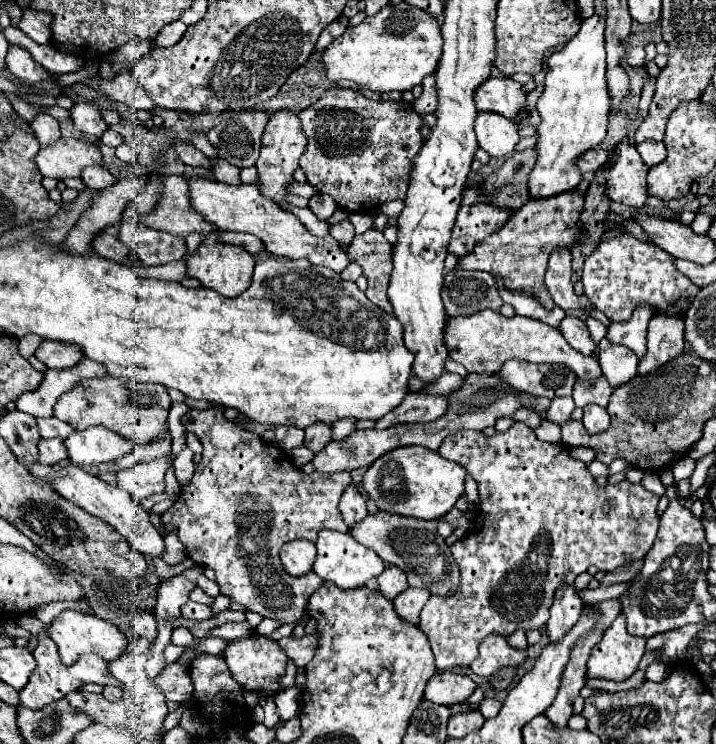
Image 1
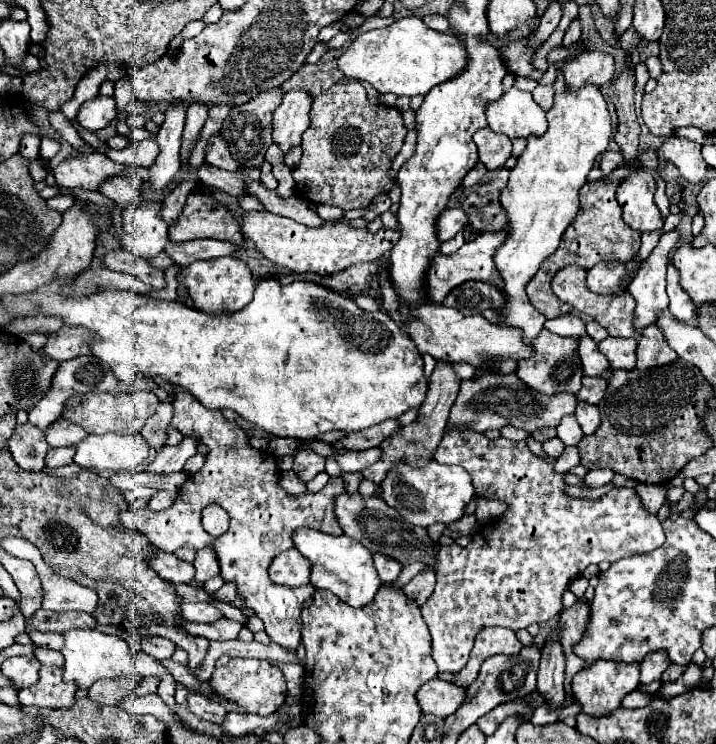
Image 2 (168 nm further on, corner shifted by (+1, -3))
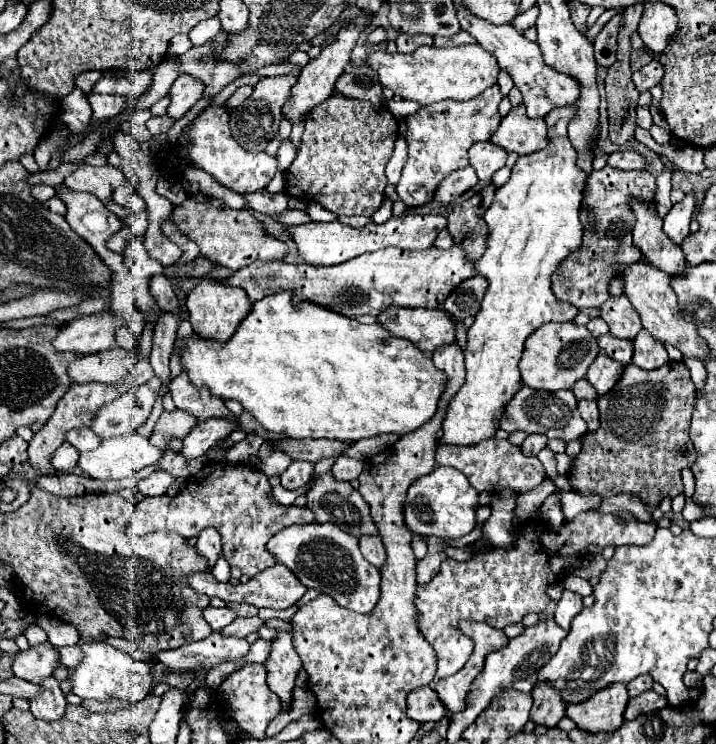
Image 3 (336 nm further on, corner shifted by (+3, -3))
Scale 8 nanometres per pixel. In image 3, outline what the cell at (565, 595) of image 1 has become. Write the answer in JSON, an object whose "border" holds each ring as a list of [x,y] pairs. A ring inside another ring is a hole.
{"border":[[[541,681],[533,687],[533,711],[531,721],[545,727],[555,727],[565,717],[565,703],[561,691],[549,681]]]}

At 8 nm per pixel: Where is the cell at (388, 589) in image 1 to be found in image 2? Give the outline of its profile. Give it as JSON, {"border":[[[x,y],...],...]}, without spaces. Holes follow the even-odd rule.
{"border":[[[373,555],[373,561],[375,561],[375,569],[377,569],[383,583],[395,581],[403,569],[403,565],[399,561],[387,559],[387,555]]]}

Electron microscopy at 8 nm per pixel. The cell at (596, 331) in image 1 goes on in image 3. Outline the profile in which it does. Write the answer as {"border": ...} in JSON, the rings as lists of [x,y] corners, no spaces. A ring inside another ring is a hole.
{"border":[[[597,317],[597,319],[591,319],[591,321],[587,323],[587,329],[591,331],[591,335],[593,335],[593,337],[599,337],[599,335],[605,335],[605,333],[609,333],[609,327],[607,327],[607,323],[605,323],[601,317]]]}

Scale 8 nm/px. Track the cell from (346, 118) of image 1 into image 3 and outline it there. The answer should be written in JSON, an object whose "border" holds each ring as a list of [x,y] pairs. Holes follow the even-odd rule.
{"border":[[[333,93],[305,121],[303,145],[285,171],[285,193],[307,203],[321,203],[337,215],[371,217],[383,201],[385,165],[391,159],[397,135],[397,119],[385,105]]]}

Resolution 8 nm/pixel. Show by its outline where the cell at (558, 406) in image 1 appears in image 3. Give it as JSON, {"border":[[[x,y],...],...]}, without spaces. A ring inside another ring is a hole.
{"border":[[[529,435],[525,441],[523,441],[523,445],[521,445],[521,449],[523,449],[523,453],[525,455],[537,455],[545,445],[547,445],[547,437],[545,435]]]}

